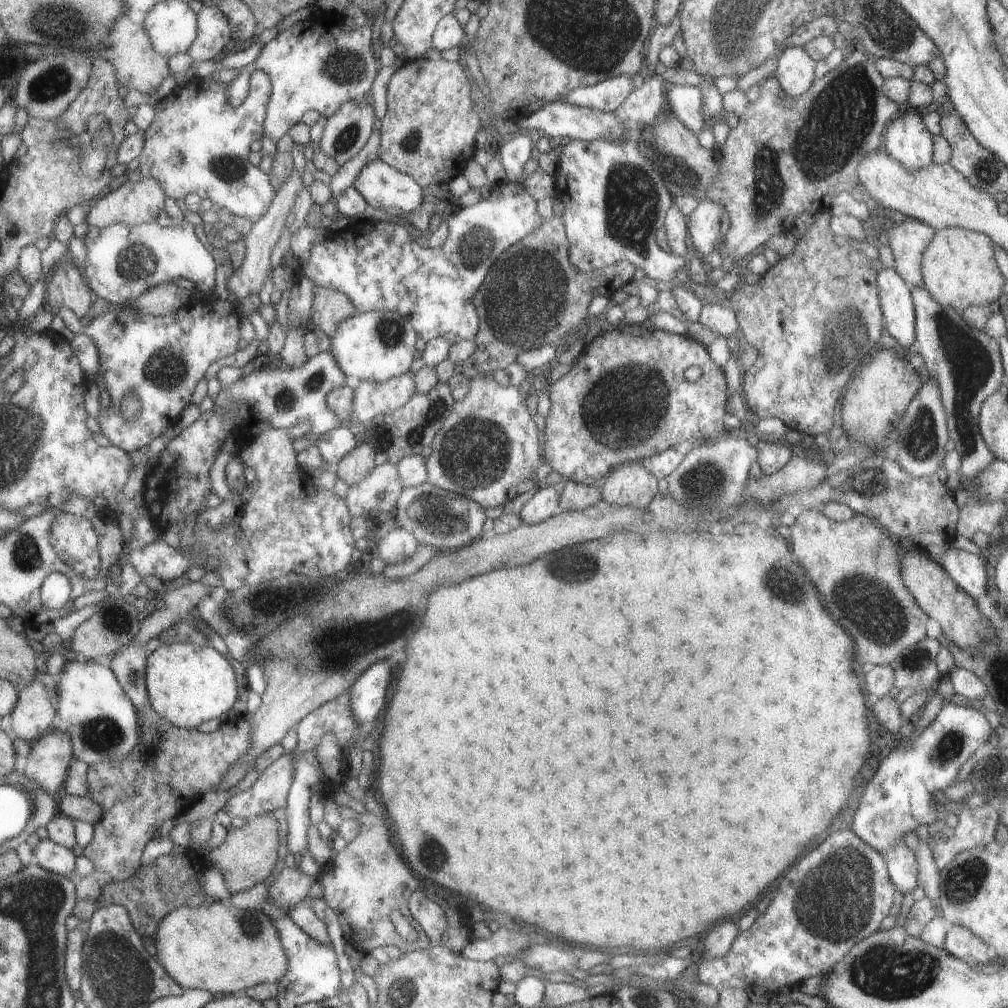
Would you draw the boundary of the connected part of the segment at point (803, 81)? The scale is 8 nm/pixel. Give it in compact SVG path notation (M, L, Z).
M785 47L771 74L785 94L796 97L803 94L813 82L814 60L802 47Z

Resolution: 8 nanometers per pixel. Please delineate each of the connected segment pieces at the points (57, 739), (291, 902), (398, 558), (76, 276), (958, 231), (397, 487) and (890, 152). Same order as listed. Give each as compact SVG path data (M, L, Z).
M53 728L41 740L31 744L23 775L37 782L43 792L57 794L67 782L68 772L75 757L69 732Z
M297 866L285 867L268 886L269 901L275 907L293 907L307 899L311 886L318 880L319 877L303 873Z
M393 528L383 538L374 539L374 546L370 548L374 556L382 559L385 564L400 564L413 556L419 541L413 532L407 528Z
M68 257L58 263L48 284L47 305L52 308L69 308L77 316L87 318L87 311L93 306L95 298L89 282L79 272L81 268Z
M943 227L935 231L921 254L922 287L937 304L956 310L967 326L978 331L983 330L993 312L1005 282L995 264L994 252L994 244L983 233L961 227Z
M395 462L376 465L367 478L348 488L346 501L353 516L395 513L404 488L397 466Z
M901 108L886 125L881 139L887 156L909 170L917 170L933 161L933 135L925 130L921 115L915 110Z

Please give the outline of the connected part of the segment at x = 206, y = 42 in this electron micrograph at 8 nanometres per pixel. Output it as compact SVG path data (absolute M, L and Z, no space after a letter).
M203 5L203 10L198 13L200 23L196 41L188 50L188 55L195 62L200 60L215 59L229 42L234 41L233 26L226 14L215 6Z

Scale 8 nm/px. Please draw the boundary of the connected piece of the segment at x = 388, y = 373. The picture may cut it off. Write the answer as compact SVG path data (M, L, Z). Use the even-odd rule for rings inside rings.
M389 310L358 311L352 318L347 318L347 320L341 322L339 330L331 338L333 346L331 346L330 351L335 354L339 366L343 368L347 376L356 376L360 381L379 383L411 370L411 364L415 362L415 356L417 356L417 348L415 348L417 340L419 340L419 335L411 320L401 316L398 312Z

